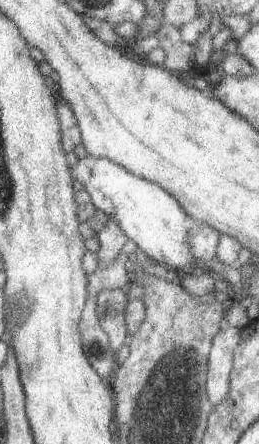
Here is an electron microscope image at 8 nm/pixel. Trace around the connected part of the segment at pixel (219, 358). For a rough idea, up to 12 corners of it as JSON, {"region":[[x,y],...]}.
{"region":[[228,326],[211,339],[205,392],[212,407],[228,393],[240,335]]}

